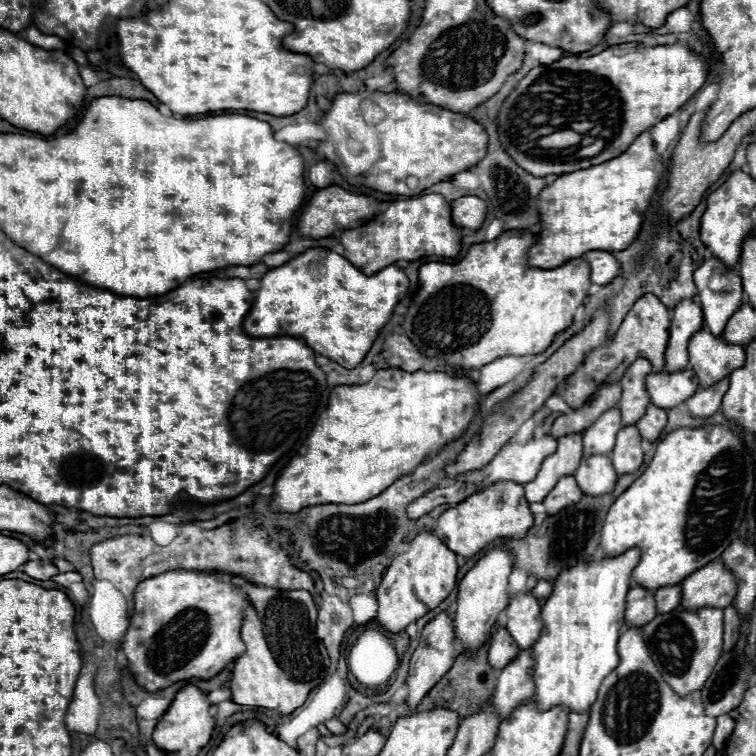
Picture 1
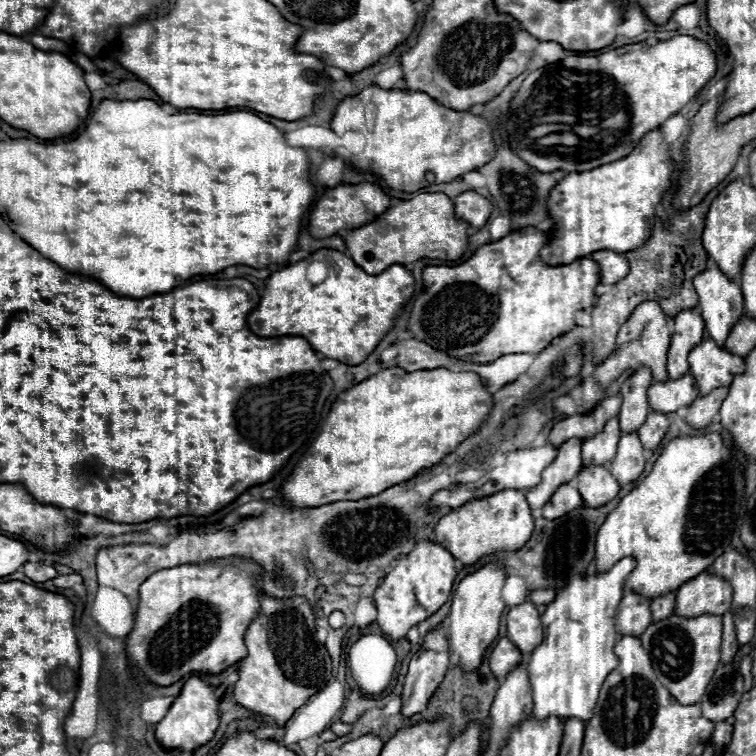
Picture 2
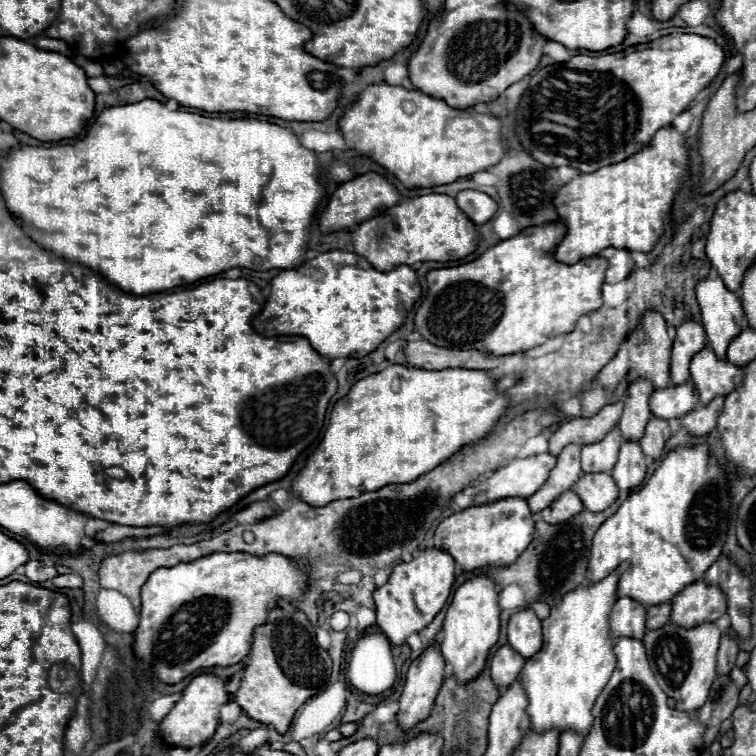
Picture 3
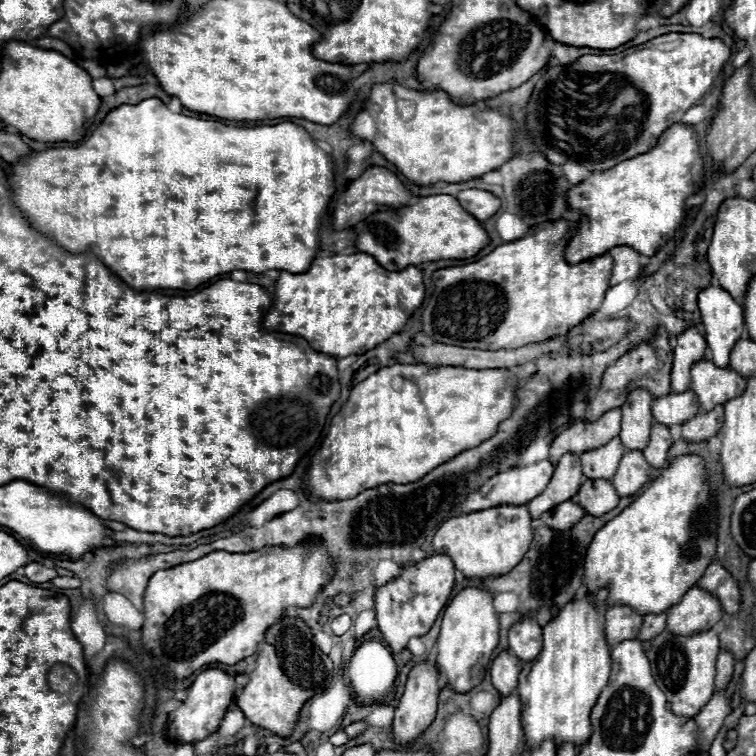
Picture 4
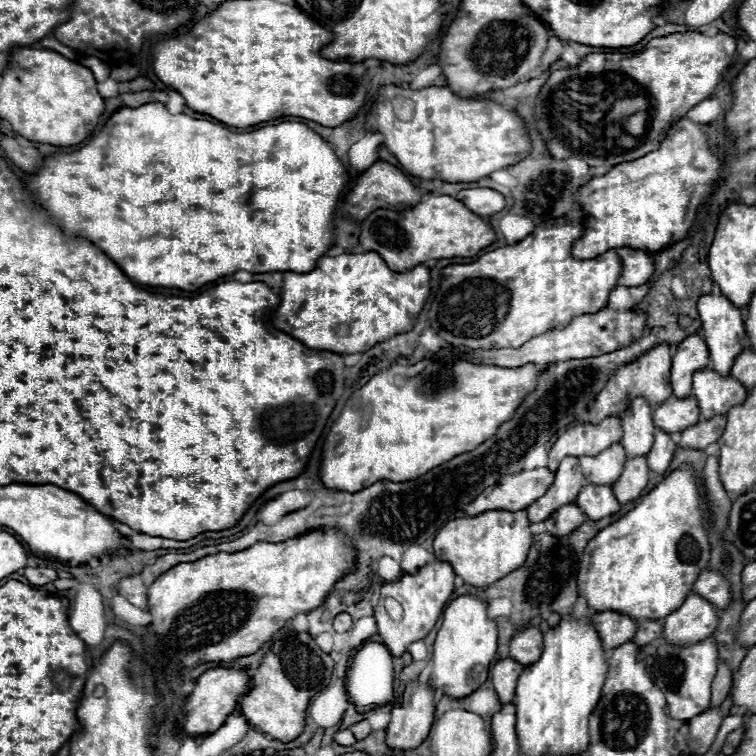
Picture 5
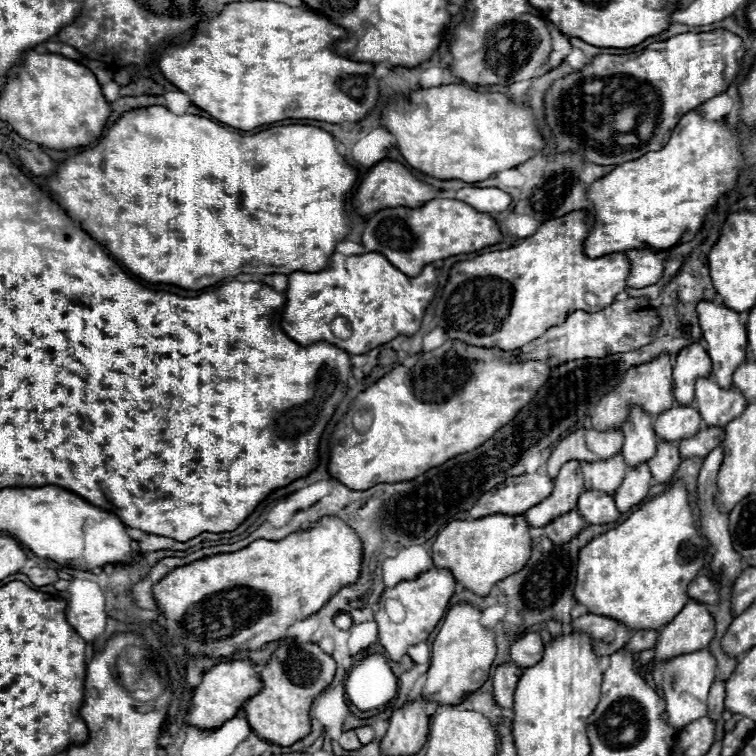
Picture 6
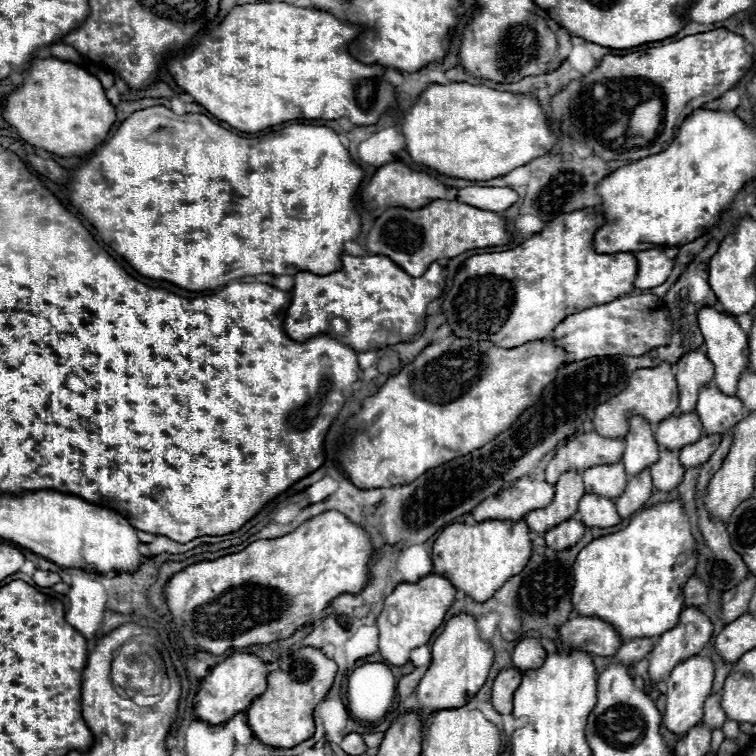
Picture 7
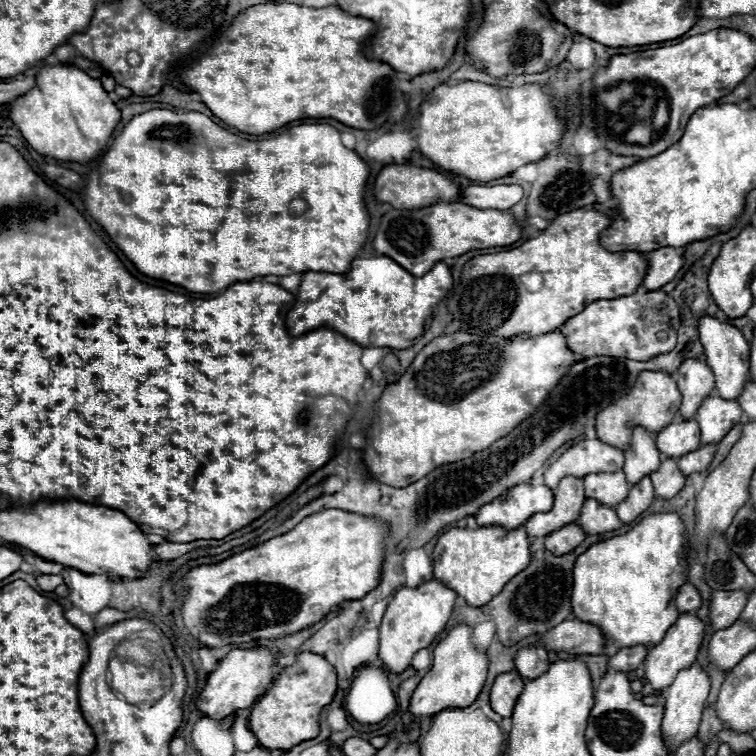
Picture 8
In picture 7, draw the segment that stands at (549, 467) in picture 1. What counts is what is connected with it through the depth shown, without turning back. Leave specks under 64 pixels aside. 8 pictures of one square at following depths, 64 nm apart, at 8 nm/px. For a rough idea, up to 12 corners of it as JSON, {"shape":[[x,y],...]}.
{"shape":[[580,472],[556,482],[550,506],[526,514],[532,532],[570,520],[586,494]]}

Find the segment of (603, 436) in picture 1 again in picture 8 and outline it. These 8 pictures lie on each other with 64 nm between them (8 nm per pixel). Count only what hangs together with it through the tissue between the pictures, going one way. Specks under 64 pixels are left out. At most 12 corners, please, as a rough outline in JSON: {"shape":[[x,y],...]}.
{"shape":[[624,472],[584,476],[586,498],[616,508],[630,492]]}

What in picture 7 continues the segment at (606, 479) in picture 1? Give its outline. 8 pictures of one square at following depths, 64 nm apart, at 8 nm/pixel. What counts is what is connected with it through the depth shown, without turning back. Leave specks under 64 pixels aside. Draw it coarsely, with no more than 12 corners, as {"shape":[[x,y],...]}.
{"shape":[[586,494],[576,518],[586,528],[620,524],[612,500]]}

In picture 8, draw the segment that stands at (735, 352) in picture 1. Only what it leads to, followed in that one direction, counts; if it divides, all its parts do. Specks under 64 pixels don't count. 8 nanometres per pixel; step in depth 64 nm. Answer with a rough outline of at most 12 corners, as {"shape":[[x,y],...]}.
{"shape":[[710,394],[696,422],[702,442],[716,444],[742,420],[736,400]]}

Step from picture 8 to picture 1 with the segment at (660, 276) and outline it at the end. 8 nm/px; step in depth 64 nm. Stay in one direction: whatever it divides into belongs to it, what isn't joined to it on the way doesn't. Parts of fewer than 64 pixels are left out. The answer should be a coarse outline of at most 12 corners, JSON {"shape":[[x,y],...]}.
{"shape":[[592,250],[582,256],[592,268],[592,284],[610,284],[620,276],[612,252]]}

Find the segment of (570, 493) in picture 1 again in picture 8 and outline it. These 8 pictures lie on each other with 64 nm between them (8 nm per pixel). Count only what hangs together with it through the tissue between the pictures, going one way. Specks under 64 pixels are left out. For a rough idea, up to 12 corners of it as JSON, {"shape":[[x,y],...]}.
{"shape":[[568,526],[546,536],[544,544],[554,556],[580,546],[586,534]]}

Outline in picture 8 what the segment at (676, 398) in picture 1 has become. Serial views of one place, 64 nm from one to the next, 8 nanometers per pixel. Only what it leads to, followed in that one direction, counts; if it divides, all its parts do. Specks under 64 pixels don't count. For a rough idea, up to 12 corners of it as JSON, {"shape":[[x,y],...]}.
{"shape":[[696,420],[672,422],[656,434],[664,458],[700,448]]}

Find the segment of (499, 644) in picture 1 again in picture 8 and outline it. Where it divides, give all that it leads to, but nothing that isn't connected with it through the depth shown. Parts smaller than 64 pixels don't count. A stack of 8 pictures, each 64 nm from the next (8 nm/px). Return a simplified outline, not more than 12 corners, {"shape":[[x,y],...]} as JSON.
{"shape":[[500,674],[490,692],[494,712],[510,718],[524,680]]}

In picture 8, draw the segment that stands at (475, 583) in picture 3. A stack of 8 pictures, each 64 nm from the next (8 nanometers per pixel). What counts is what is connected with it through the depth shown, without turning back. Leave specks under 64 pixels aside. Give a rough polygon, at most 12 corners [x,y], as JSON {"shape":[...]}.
{"shape":[[458,624],[434,648],[432,670],[410,698],[414,722],[466,708],[488,656]]}

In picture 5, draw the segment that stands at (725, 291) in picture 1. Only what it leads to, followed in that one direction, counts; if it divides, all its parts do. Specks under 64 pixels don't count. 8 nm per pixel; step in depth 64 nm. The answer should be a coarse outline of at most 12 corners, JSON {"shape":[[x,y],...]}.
{"shape":[[702,296],[698,314],[712,368],[728,376],[746,348],[742,314],[724,296]]}

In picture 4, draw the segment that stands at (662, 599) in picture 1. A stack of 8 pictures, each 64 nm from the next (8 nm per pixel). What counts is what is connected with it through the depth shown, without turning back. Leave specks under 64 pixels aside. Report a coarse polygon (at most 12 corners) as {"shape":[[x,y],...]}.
{"shape":[[646,614],[640,642],[648,642],[666,626],[666,614]]}

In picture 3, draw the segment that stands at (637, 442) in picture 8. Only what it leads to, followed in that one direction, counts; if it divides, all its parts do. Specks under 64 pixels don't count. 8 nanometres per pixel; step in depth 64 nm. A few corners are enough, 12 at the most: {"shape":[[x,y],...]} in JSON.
{"shape":[[638,380],[624,394],[620,432],[640,442],[652,418],[652,384]]}

